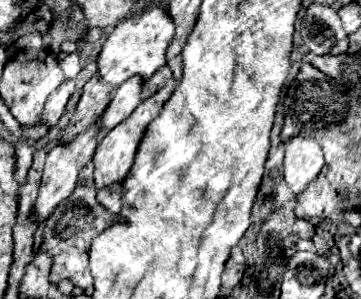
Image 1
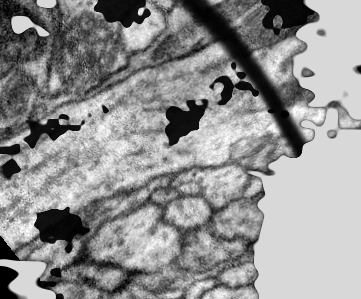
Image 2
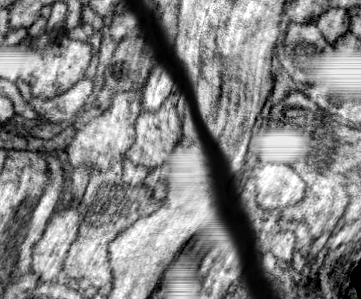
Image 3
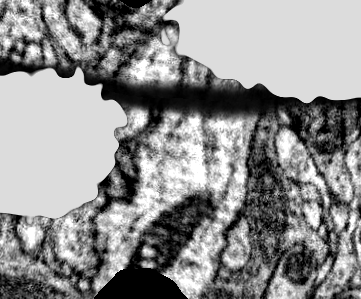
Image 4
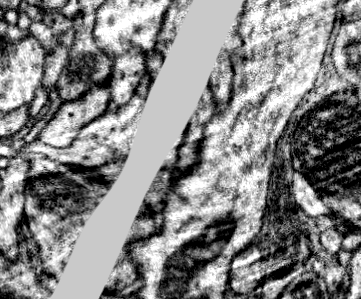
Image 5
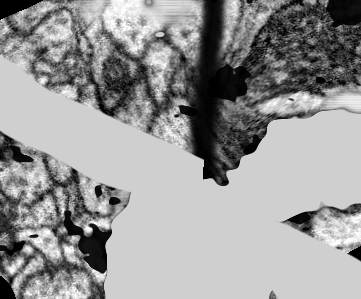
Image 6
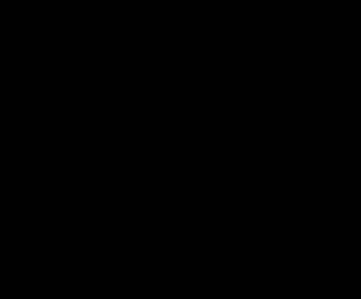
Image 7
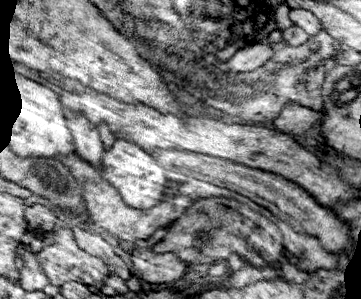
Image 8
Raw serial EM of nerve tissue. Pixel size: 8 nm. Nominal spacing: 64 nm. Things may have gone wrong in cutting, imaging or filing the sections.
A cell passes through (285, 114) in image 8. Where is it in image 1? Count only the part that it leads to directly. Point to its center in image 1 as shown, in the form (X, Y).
(235, 269)

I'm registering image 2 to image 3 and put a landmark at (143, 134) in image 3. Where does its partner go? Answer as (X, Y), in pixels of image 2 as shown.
(220, 196)

